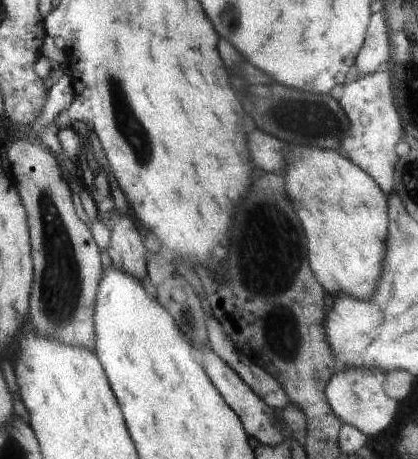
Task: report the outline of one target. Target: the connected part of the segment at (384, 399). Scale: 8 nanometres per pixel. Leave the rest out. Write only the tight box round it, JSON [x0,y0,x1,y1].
[328,368,401,435]

